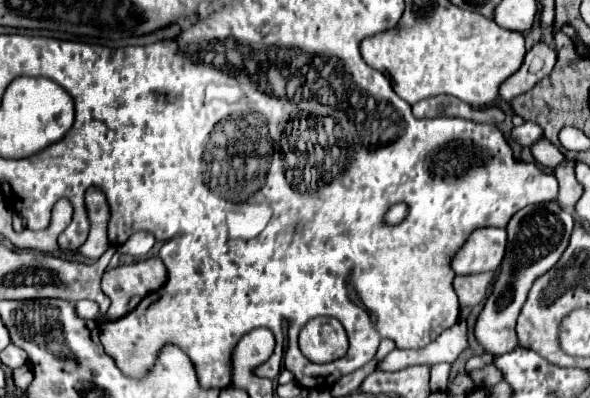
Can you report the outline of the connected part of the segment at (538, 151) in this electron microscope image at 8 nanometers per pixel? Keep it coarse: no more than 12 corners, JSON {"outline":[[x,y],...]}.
{"outline":[[540,137],[530,149],[534,159],[552,169],[564,155],[546,137]]}

